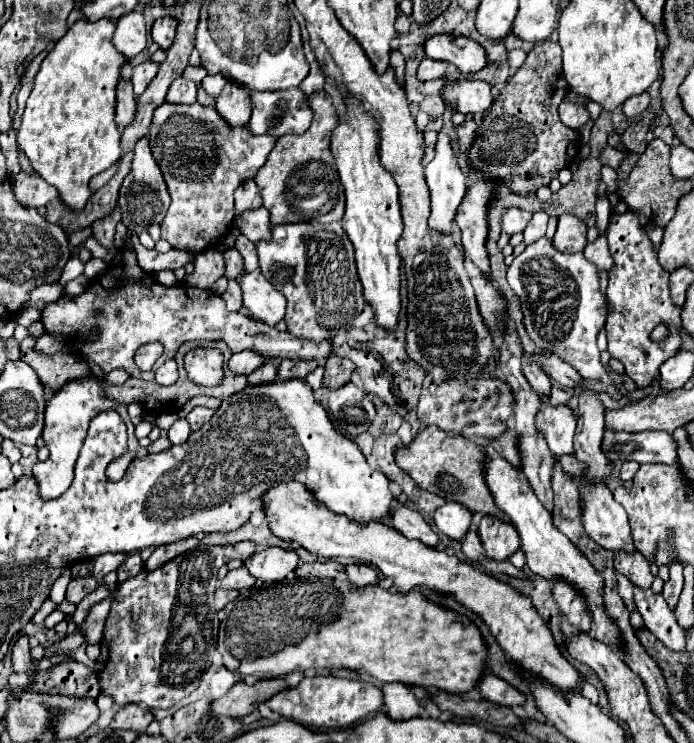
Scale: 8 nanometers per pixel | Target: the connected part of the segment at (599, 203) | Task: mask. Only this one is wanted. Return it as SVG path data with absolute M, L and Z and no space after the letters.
M598 198L596 200L596 228L600 236L606 232L608 220L610 220L610 202L606 198Z

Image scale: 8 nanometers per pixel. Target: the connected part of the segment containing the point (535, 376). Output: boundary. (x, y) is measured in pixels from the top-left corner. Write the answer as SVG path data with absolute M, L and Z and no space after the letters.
M524 362L522 372L524 372L526 380L530 382L530 386L532 386L532 388L534 388L538 394L550 394L550 390L552 390L550 378L546 376L546 372L544 372L544 370L542 370L538 364Z

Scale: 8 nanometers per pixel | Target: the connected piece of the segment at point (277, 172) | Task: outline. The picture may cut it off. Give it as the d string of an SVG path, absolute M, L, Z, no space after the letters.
M318 92L308 96L310 110L314 112L312 124L304 134L284 134L276 140L276 146L268 154L266 164L258 170L254 178L264 208L270 212L270 224L288 224L288 222L334 222L344 216L344 188L336 172L336 162L330 150L330 136L338 124L338 110L332 104L328 92Z

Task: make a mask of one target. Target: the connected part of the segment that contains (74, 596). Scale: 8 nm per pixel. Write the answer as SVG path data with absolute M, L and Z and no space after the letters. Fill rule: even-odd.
M88 578L88 580L72 580L70 582L70 588L68 588L68 594L66 594L66 600L72 602L72 604L78 604L84 596L88 596L92 590L96 588L96 580ZM94 582L94 584L90 584Z

